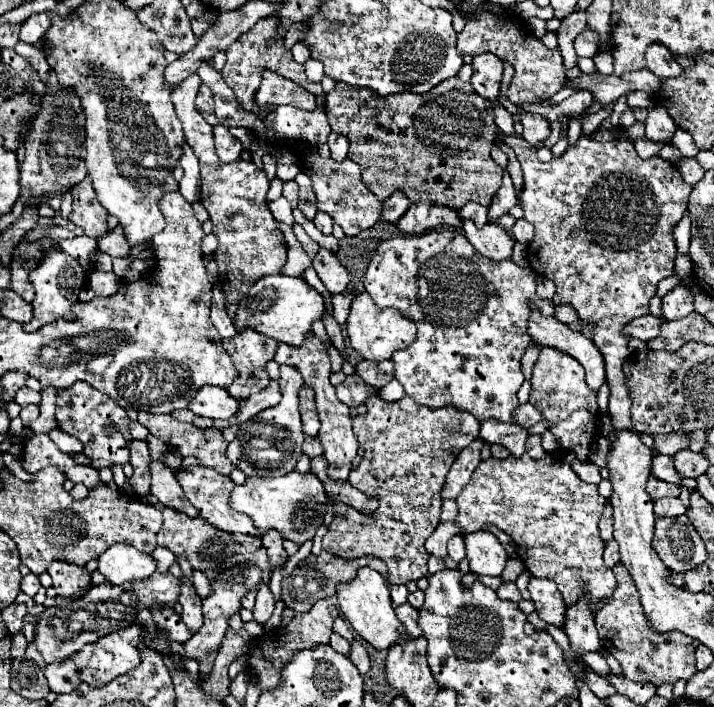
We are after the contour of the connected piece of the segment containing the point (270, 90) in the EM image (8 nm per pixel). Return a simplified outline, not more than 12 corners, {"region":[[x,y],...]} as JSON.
{"region":[[270,72],[254,100],[258,106],[316,108],[314,94]]}

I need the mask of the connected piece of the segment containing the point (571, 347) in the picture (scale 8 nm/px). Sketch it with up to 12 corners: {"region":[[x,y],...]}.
{"region":[[538,310],[528,332],[536,344],[558,348],[584,366],[586,384],[606,382],[602,354],[584,334]]}

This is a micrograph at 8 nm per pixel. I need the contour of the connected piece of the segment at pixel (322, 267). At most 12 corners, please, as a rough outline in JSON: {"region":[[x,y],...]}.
{"region":[[320,248],[312,260],[330,294],[350,282],[332,252]]}

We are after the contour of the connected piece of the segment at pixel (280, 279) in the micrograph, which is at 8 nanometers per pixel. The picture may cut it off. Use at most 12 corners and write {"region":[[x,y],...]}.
{"region":[[304,278],[254,282],[234,324],[300,346],[326,310]]}

